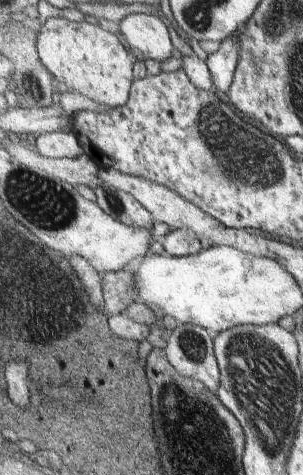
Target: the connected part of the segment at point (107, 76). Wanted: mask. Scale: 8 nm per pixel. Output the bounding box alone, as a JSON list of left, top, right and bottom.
[37,16,135,107]

